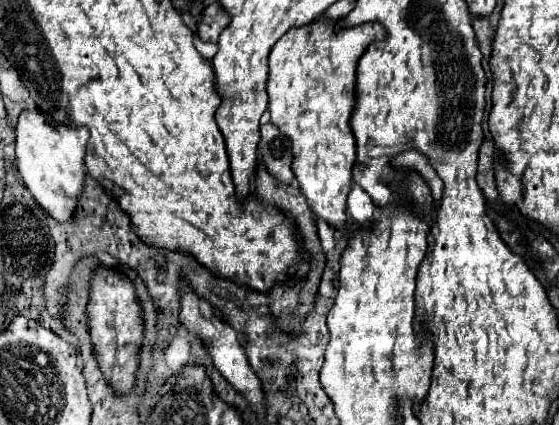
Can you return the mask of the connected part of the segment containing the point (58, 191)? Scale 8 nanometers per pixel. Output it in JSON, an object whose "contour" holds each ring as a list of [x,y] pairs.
{"contour":[[[25,111],[17,129],[17,169],[33,199],[59,223],[71,223],[77,201],[85,187],[85,143],[89,131],[85,127],[53,127],[39,111]]]}

